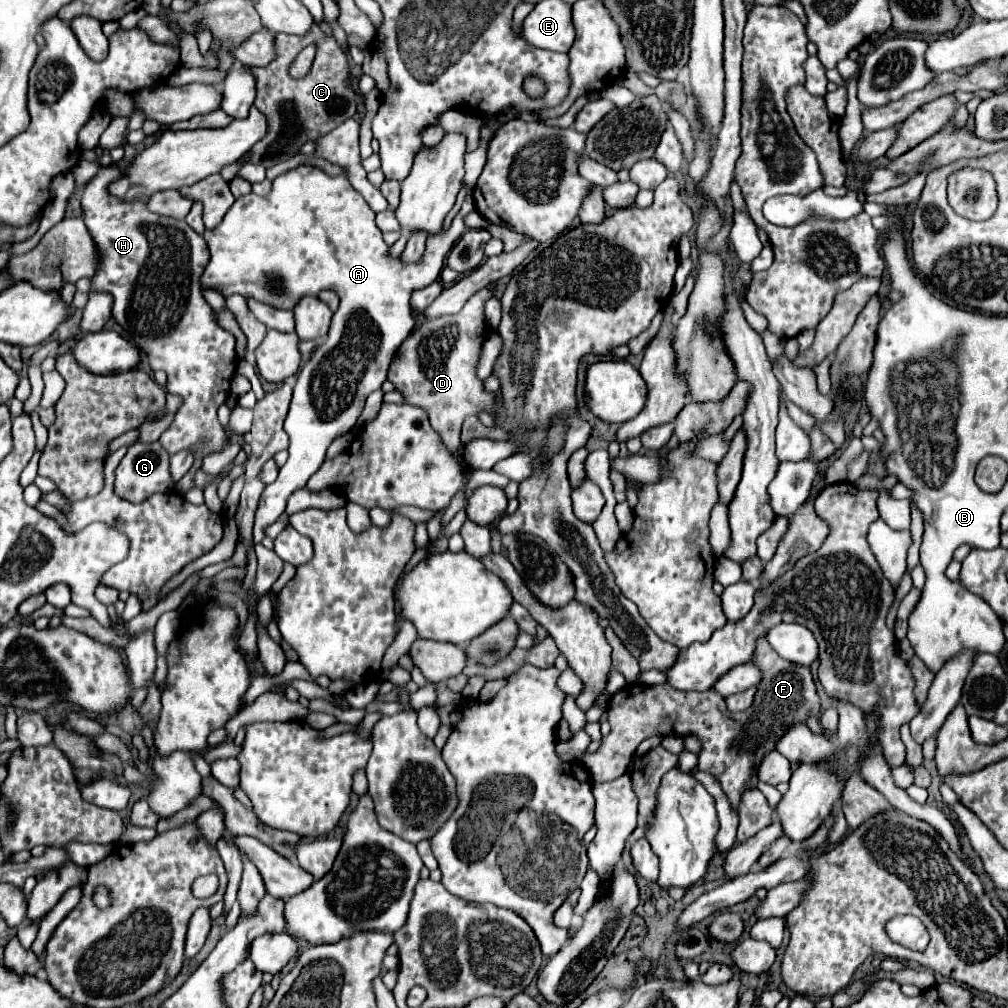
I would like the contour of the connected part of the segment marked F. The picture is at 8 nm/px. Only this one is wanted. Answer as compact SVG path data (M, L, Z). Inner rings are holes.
M766 638L758 640L752 662L760 664L762 682L758 686L752 708L736 714L726 708L724 698L714 690L684 692L668 684L624 686L608 700L608 722L612 726L610 734L602 738L598 752L586 754L582 758L592 780L608 782L626 774L630 756L634 756L638 744L648 736L694 734L702 742L702 752L698 754L698 770L716 776L730 802L738 806L742 792L758 782L756 772L758 764L762 762L762 756L774 750L782 732L786 732L786 726L804 722L808 716L816 716L820 710L820 700L808 666L798 666L782 660L772 650Z

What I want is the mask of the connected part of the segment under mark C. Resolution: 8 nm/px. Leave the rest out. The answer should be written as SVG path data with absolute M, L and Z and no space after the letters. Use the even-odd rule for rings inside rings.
M320 26L310 30L306 36L290 36L290 34L276 34L274 38L274 48L276 48L276 58L262 68L250 68L252 76L256 78L256 100L254 106L266 114L268 118L268 134L264 140L254 144L254 148L238 162L226 166L220 174L226 182L232 182L244 162L252 164L262 164L266 168L288 160L292 154L298 152L298 146L304 144L306 140L316 140L318 136L324 136L326 132L338 128L344 120L352 118L356 114L356 94L352 88L348 88L346 80L350 78L346 54L340 50L338 42L334 36L326 36ZM308 44L316 46L316 58L312 72L302 78L294 80L288 76L290 60L306 48Z

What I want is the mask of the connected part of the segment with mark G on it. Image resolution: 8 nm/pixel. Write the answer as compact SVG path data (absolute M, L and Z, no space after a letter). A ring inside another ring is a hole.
M150 442L150 444L132 444L128 446L126 456L122 458L122 462L116 468L116 482L114 482L114 492L120 498L126 498L128 502L144 502L146 498L150 498L152 494L158 492L168 492L174 488L174 482L170 480L170 454L158 444L158 442Z

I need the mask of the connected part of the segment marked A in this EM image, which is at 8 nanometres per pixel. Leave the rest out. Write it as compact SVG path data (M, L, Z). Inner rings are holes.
M298 166L274 178L272 190L266 196L256 196L254 192L236 198L232 208L224 214L222 222L214 230L204 232L204 240L210 248L210 262L202 276L202 286L210 286L220 290L224 296L242 294L254 296L274 308L292 310L302 296L317 296L322 290L334 290L340 298L340 306L332 316L330 336L326 336L324 344L316 348L314 356L302 366L298 380L294 384L294 396L290 402L290 412L284 422L284 430L290 436L288 460L280 468L276 482L268 484L262 492L260 506L256 510L254 524L254 544L260 544L264 538L264 530L274 524L286 508L286 500L292 492L306 488L308 478L322 466L326 458L326 448L338 436L352 430L356 424L364 402L370 392L380 388L380 372L388 372L390 360L394 352L404 342L404 338L414 328L414 318L410 310L410 294L418 286L432 284L442 270L444 254L452 248L452 244L462 236L464 222L462 216L474 210L474 202L468 196L462 204L460 214L452 220L450 228L438 236L428 236L426 252L418 264L406 264L402 268L400 258L388 258L388 246L382 240L382 232L374 222L374 212L366 204L360 192L352 188L348 178L328 176L324 170L316 166Z

